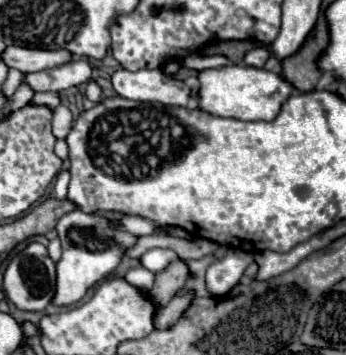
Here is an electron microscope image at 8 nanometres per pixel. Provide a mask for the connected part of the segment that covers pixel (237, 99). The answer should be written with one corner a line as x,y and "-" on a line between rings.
228,65
222,69
206,69
200,73
200,107
216,117
232,117
240,121
272,121
280,113
284,101
294,87
282,75
242,65

